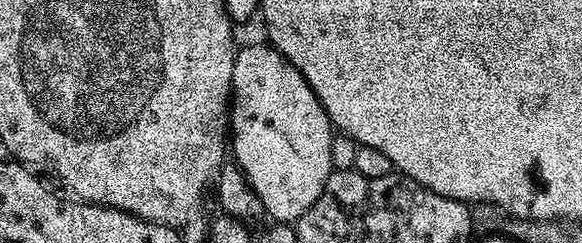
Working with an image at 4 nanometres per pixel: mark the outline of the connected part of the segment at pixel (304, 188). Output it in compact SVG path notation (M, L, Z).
M265 42L238 47L231 93L231 156L259 196L259 202L263 202L270 221L296 222L323 194L323 186L334 171L331 162L334 135L334 126L315 90L311 90L303 74L278 48Z

